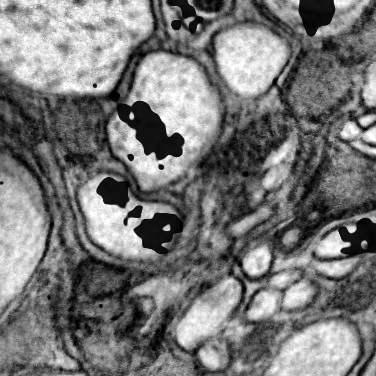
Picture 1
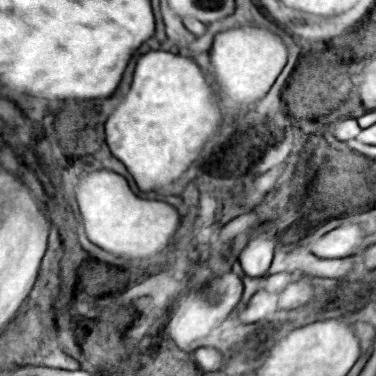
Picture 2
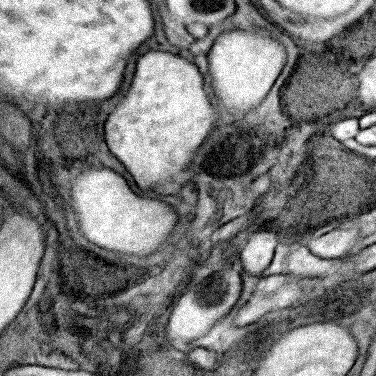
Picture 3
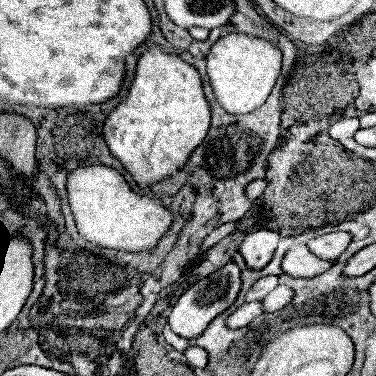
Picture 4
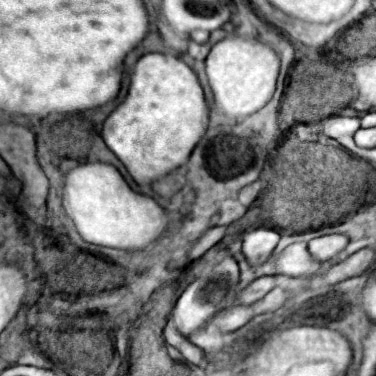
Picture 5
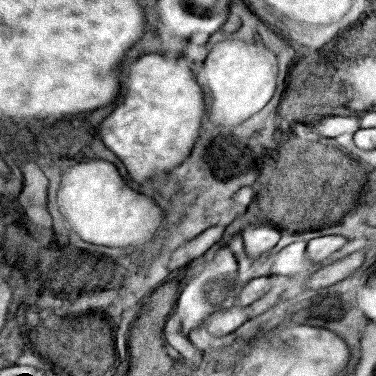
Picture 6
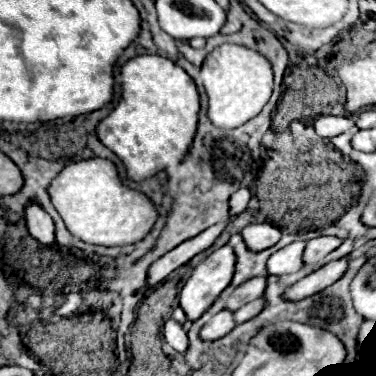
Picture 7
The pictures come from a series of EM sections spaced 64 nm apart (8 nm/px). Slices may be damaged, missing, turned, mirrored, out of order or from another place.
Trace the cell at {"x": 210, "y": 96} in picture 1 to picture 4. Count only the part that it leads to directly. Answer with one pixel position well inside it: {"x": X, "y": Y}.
{"x": 153, "y": 133}

